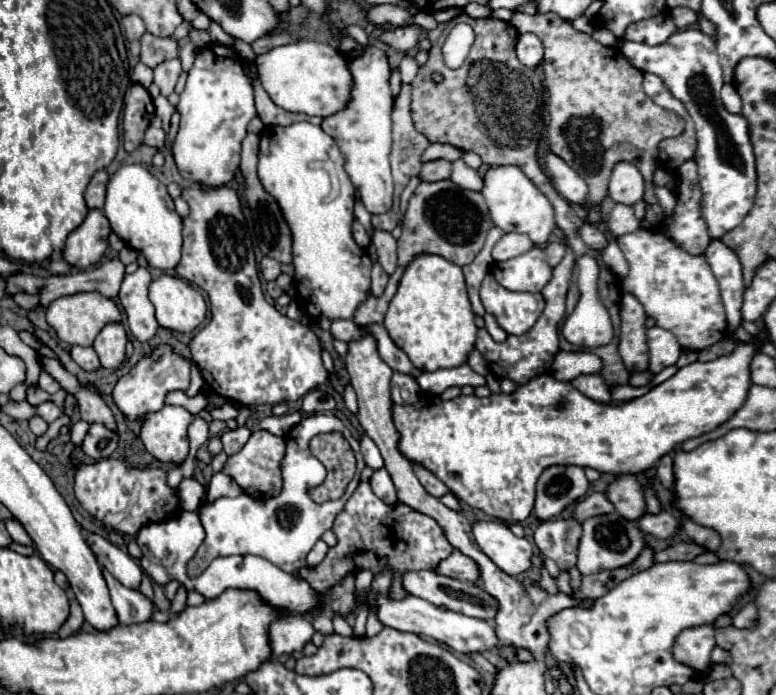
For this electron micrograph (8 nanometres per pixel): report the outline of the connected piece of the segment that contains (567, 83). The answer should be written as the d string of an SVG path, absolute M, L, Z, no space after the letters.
M521 11L513 13L511 25L521 33L521 31L531 31L535 33L545 49L543 55L543 73L545 73L545 85L549 91L549 143L551 143L551 153L561 157L569 167L573 167L579 175L583 175L585 183L589 185L589 205L595 207L599 205L605 195L607 195L607 185L611 177L611 169L619 161L631 161L639 167L639 171L645 177L645 201L649 203L645 217L649 219L651 225L661 223L663 209L659 207L651 179L653 171L657 169L657 147L665 137L677 137L685 131L685 121L673 113L667 111L659 105L655 105L643 91L643 73L635 69L617 47L605 47L597 41L591 39L591 35L575 31L565 19L561 19L555 13L537 13L537 15L527 15Z

